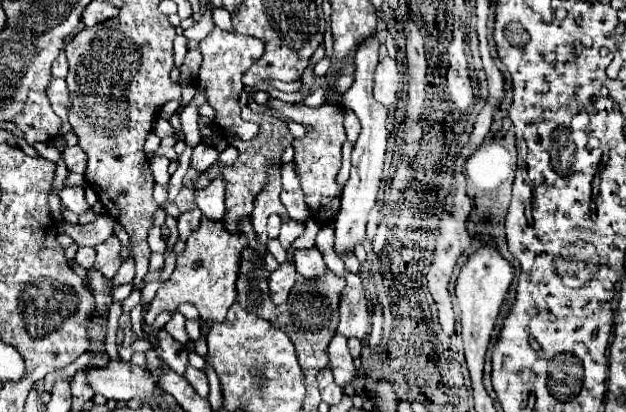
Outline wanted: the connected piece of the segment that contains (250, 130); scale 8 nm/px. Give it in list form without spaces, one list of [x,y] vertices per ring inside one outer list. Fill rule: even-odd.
[[[213,26],[211,34],[199,42],[199,50],[203,54],[203,64],[201,64],[197,82],[205,88],[207,102],[215,108],[215,124],[233,132],[241,140],[251,140],[253,136],[259,134],[259,126],[255,122],[245,122],[241,118],[239,96],[245,88],[241,78],[249,70],[249,66],[253,66],[255,60],[261,58],[263,50],[265,50],[265,42],[261,42],[261,38],[243,36],[237,32],[225,32],[225,30]]]

